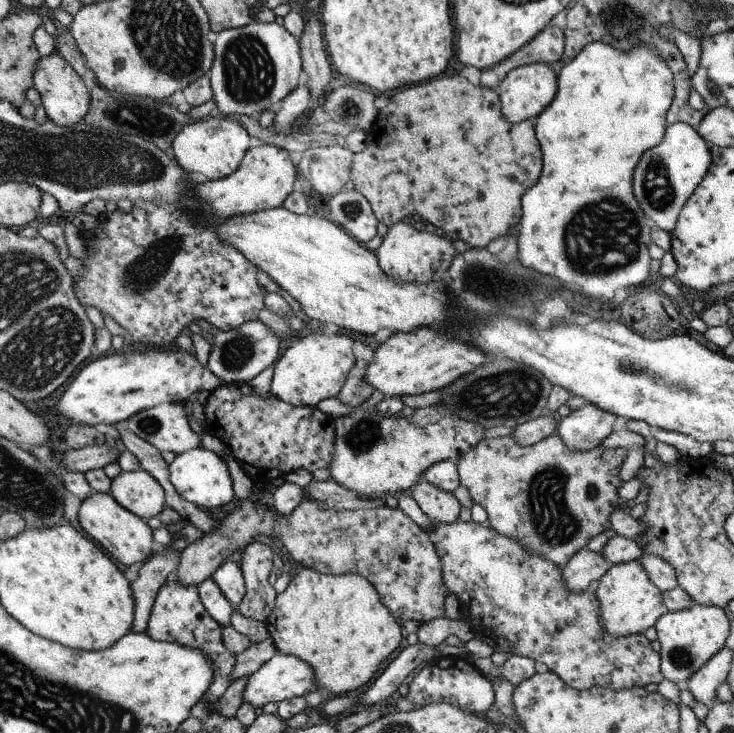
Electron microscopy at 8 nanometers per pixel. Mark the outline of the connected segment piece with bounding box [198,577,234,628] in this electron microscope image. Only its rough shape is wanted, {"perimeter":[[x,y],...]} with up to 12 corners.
{"perimeter":[[210,577],[198,585],[200,600],[222,628],[234,606]]}

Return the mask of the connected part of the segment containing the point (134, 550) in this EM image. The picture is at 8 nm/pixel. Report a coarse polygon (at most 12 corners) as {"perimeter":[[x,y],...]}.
{"perimeter":[[109,492],[88,495],[78,521],[129,567],[152,556],[155,536]]}

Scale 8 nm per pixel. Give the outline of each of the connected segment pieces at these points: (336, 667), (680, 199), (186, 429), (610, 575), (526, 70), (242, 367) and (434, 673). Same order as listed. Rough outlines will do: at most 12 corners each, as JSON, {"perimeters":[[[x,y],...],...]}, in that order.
{"perimeters":[[[297,570],[265,623],[331,696],[366,686],[400,622],[354,573]],[[683,122],[642,154],[634,196],[674,230],[712,164],[710,144]],[[159,404],[128,428],[160,452],[200,446],[180,404]],[[638,559],[592,589],[612,635],[643,634],[668,614]],[[534,63],[496,90],[510,124],[534,120],[556,96],[556,72]],[[260,319],[213,334],[207,367],[249,382],[287,345]],[[439,656],[408,680],[406,698],[485,713],[492,683],[467,657]]]}

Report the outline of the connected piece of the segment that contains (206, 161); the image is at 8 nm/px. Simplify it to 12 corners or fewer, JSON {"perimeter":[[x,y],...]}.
{"perimeter":[[202,118],[174,137],[182,170],[220,180],[250,148],[234,119]]}

